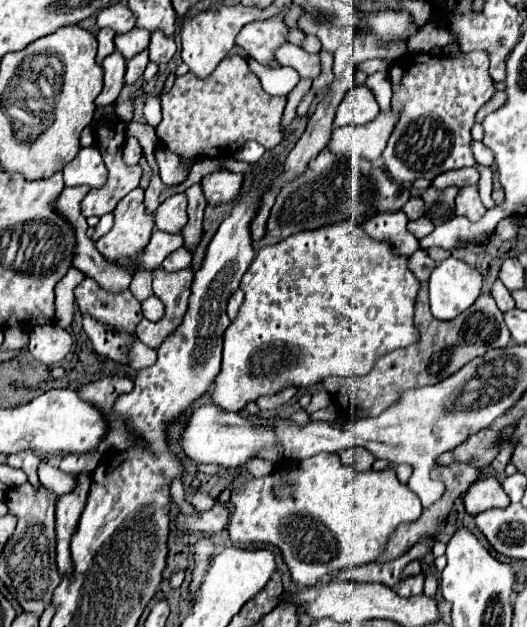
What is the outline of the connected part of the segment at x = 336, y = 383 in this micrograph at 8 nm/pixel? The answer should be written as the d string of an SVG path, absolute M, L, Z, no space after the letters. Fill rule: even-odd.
M417 249L411 257L407 267L421 283L421 289L417 293L415 303L415 327L419 327L419 341L415 345L409 345L405 349L397 349L387 353L385 357L379 357L373 365L373 369L363 377L329 377L321 381L323 389L331 393L337 413L345 421L357 421L361 417L375 417L383 409L387 409L393 401L399 399L399 393L405 389L415 389L423 385L439 383L447 377L451 377L455 371L459 371L463 365L473 361L475 357L487 353L489 349L503 349L511 343L509 329L503 321L503 313L497 309L493 297L489 293L481 295L465 313L461 313L453 321L439 321L429 311L429 297L427 297L427 281L431 271L435 269L435 261L427 257L423 249Z

